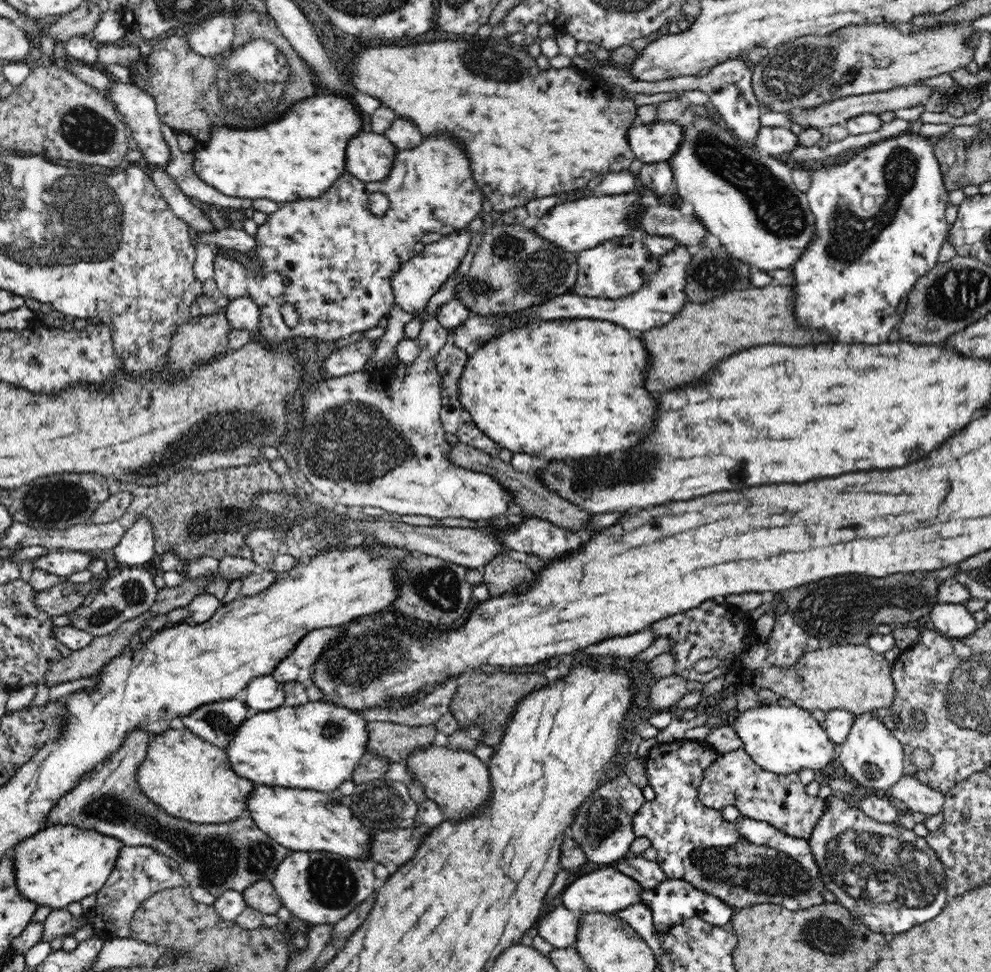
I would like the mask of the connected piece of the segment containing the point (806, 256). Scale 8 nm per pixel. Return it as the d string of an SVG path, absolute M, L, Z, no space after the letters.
M911 130L866 146L865 149L862 149L843 165L812 169L810 187L806 193L810 210L814 215L815 232L812 241L803 251L803 254L789 268L792 275L794 275L795 281L792 284L793 288L795 288L794 319L802 329L826 333L829 342L871 345L887 342L888 335L894 330L901 318L900 314L898 314L898 305L907 299L910 290L916 285L919 278L937 266L940 248L942 248L942 244L947 240L947 235L949 234L949 230L947 230L948 222L944 218L944 208L948 204L949 192L944 187L942 171L940 171L940 164L934 155L933 145L933 140L919 135L915 130Z

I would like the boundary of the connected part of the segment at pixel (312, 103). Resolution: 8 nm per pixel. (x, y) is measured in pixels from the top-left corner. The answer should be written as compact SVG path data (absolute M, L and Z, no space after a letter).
M314 96L298 104L298 114L290 112L282 120L270 122L262 128L230 128L216 124L204 142L196 141L193 152L192 170L204 183L236 198L267 198L284 203L298 198L316 198L345 171L344 154L348 140L362 132L362 116L354 112L354 104L340 96Z

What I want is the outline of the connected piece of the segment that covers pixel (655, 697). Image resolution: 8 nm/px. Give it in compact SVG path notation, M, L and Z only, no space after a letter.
M677 672L668 677L658 679L650 692L650 708L648 713L664 711L665 708L674 708L680 699L688 693L686 688L689 680Z

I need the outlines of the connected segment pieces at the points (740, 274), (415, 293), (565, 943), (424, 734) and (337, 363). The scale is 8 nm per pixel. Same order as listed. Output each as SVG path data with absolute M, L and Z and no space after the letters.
M714 241L706 246L692 249L691 260L684 271L684 293L689 302L707 302L724 294L751 287L748 278L754 269L733 258L720 243Z
M461 228L451 234L443 235L439 242L425 245L422 253L414 254L407 262L404 262L401 268L390 276L395 303L409 313L426 309L428 302L448 280L448 276L460 267L470 240L471 234Z
M562 905L550 910L537 921L537 936L549 942L555 948L568 948L577 941L581 925L581 915Z
M364 720L369 737L366 752L380 755L391 764L404 762L409 753L436 742L435 726L411 728L392 722Z
M360 339L330 353L320 373L326 379L347 376L364 370L372 356L372 341Z

